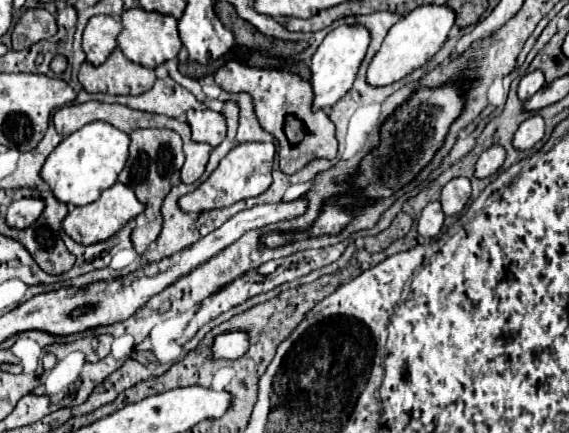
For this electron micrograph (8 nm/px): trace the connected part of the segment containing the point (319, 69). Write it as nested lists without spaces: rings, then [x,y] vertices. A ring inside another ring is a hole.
[[[339,25],[335,27],[323,43],[317,47],[311,59],[311,87],[313,87],[313,109],[329,109],[333,107],[353,85],[359,65],[367,53],[369,31],[361,25]]]

